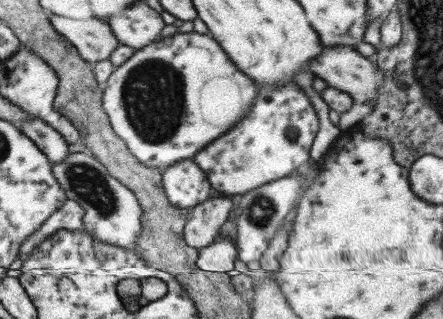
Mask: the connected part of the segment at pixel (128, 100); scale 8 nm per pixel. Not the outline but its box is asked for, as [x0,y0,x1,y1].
[102,32,256,171]

